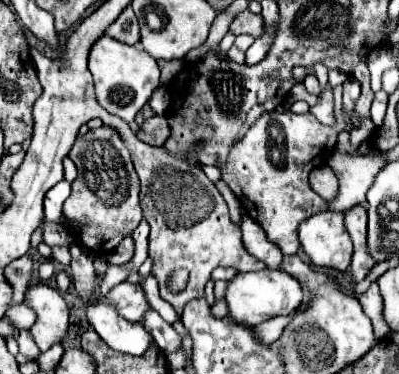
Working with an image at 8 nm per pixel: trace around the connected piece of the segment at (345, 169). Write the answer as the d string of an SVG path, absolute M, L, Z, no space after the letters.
M335 151L329 159L329 167L339 179L339 193L333 201L327 203L327 207L329 211L345 211L351 205L365 203L365 193L371 187L379 169L383 167L383 159L345 155Z

